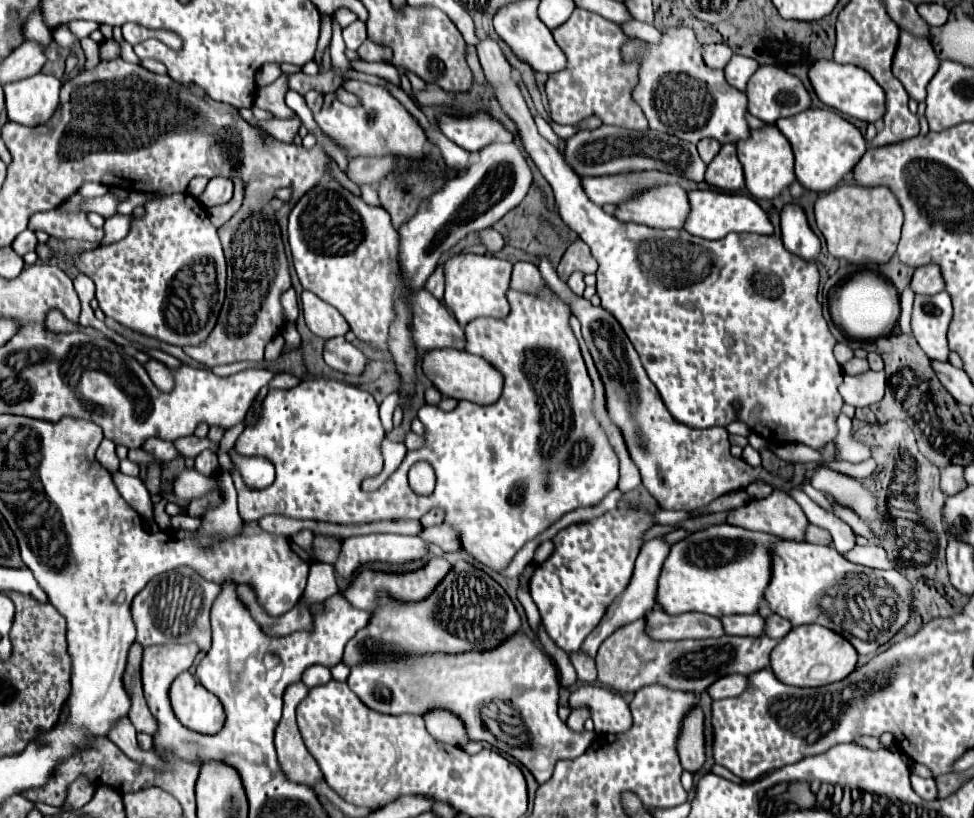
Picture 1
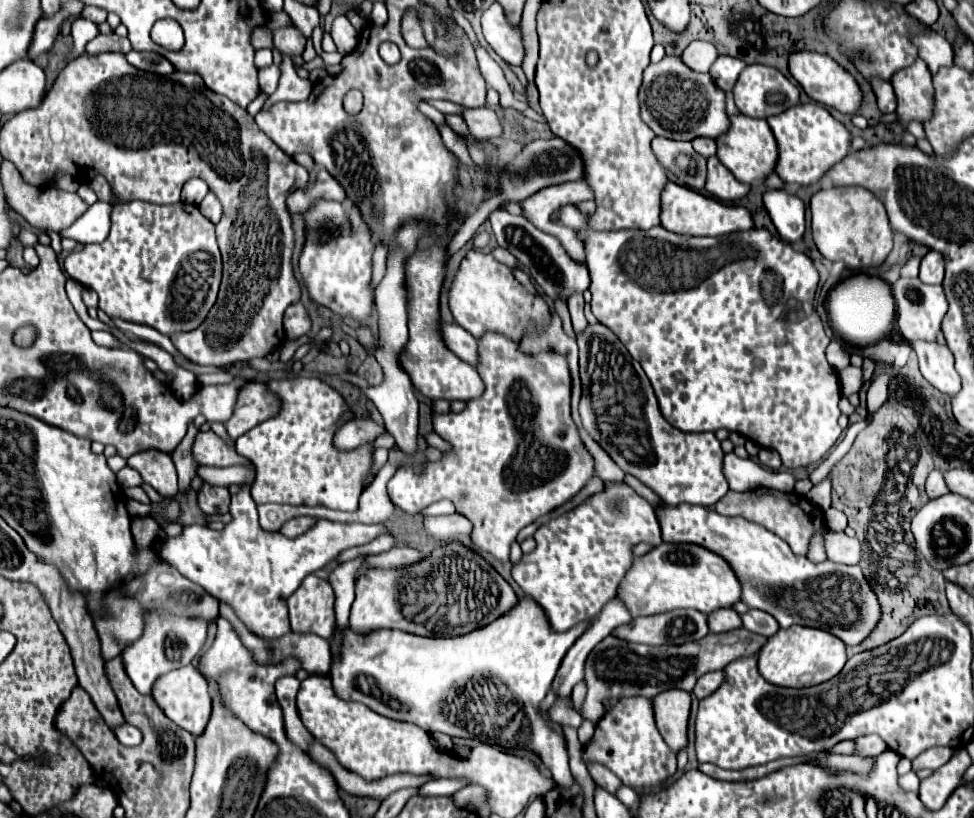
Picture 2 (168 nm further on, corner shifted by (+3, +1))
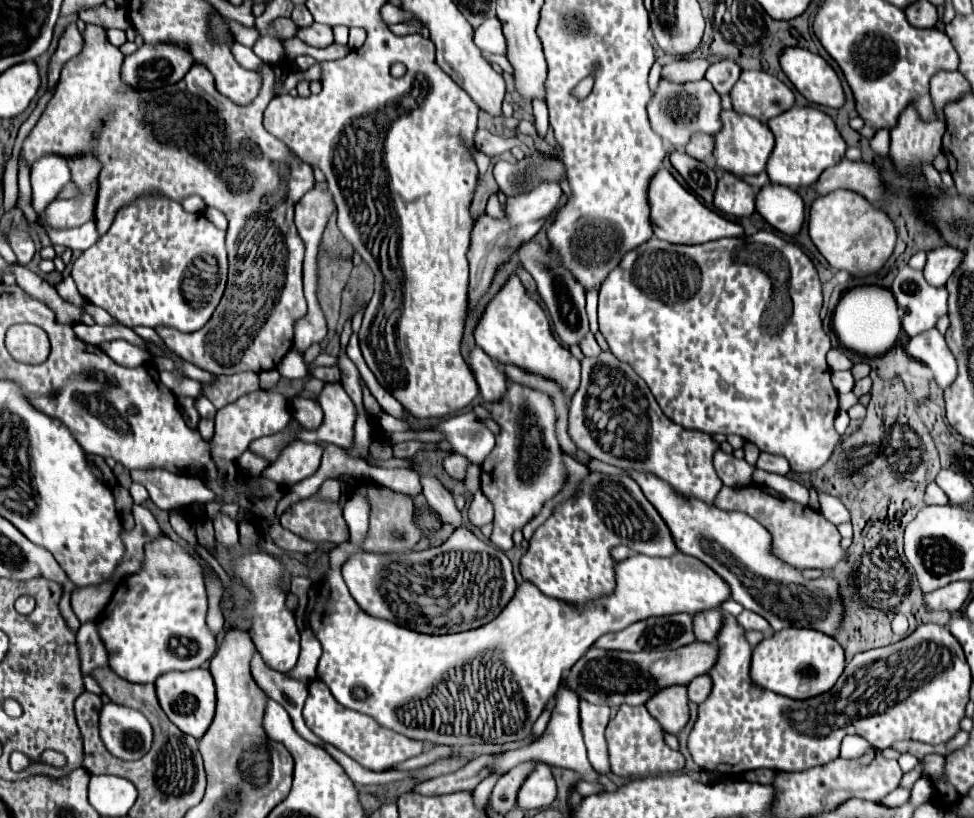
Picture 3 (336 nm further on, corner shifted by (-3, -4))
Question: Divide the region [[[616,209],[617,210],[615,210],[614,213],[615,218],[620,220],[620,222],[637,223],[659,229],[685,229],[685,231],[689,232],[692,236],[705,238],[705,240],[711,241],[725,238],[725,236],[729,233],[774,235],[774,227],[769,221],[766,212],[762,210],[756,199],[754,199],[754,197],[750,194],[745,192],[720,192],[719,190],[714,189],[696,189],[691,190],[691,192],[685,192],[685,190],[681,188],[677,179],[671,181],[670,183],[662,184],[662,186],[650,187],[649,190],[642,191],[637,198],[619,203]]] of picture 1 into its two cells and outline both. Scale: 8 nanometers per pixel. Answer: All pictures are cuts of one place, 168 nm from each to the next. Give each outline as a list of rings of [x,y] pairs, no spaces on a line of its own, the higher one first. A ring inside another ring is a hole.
[[[675,179],[642,191],[637,198],[619,203],[616,209],[615,218],[620,222],[682,230],[690,212],[690,200]]]
[[[691,190],[687,192],[690,212],[683,229],[692,236],[705,240],[719,240],[729,233],[754,233],[774,235],[774,227],[754,197],[745,192],[728,193],[719,190]]]

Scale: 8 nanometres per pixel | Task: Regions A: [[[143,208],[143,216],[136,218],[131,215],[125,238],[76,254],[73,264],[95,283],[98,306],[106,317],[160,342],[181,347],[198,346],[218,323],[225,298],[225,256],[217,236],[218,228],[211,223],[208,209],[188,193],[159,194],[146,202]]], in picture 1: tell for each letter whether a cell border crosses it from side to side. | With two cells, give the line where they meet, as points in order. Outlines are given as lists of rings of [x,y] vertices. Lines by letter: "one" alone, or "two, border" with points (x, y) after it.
A: one

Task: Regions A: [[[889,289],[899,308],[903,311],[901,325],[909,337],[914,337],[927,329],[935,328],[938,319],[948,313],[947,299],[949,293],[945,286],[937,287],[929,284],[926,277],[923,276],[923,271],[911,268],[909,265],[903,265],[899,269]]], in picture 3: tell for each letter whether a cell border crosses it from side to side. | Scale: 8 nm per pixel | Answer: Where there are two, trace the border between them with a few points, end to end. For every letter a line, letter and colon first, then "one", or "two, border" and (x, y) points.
A: one

